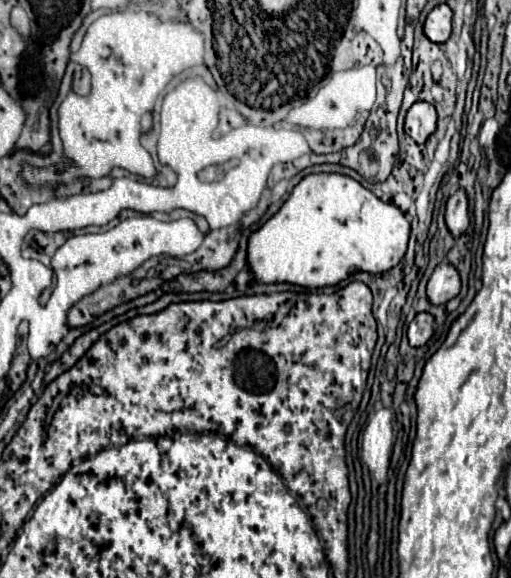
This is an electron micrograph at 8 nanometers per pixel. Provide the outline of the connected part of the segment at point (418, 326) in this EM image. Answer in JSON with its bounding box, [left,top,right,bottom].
[408,312,434,348]

